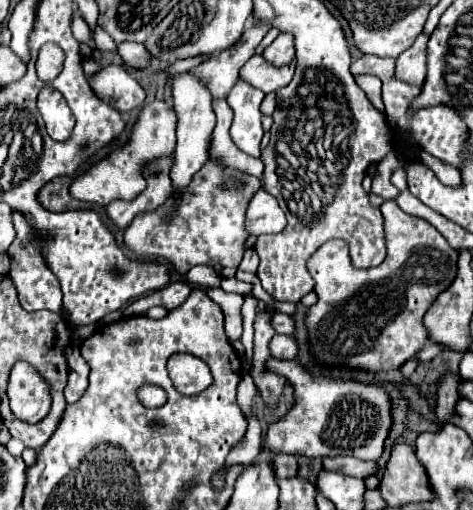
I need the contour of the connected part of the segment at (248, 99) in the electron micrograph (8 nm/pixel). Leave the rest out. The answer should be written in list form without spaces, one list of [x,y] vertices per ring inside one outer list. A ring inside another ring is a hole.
[[[238,79],[228,95],[228,105],[234,109],[234,123],[230,127],[230,137],[234,145],[252,155],[260,157],[262,123],[260,123],[260,103],[264,93],[254,89],[250,83]]]

